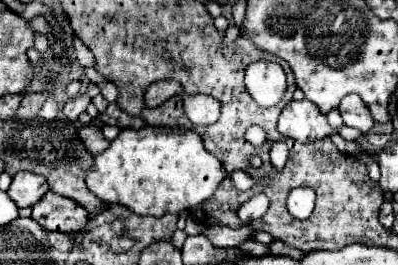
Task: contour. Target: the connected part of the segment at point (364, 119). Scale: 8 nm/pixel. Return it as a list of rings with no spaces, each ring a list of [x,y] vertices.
[[[349,95],[341,101],[339,105],[339,111],[341,111],[341,117],[343,117],[343,123],[347,127],[355,127],[363,133],[369,133],[371,127],[375,125],[369,109],[365,107],[365,103],[361,101],[361,97],[357,95]]]

